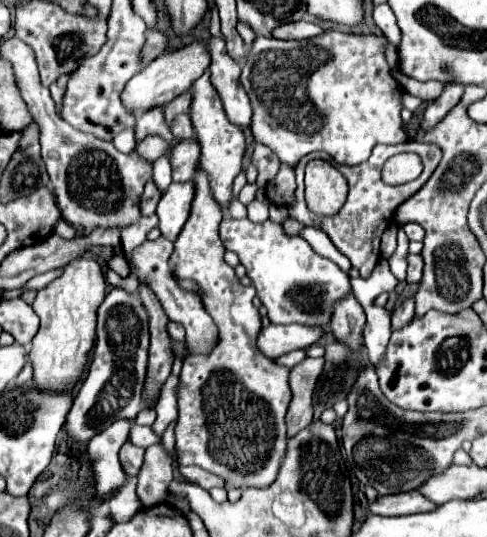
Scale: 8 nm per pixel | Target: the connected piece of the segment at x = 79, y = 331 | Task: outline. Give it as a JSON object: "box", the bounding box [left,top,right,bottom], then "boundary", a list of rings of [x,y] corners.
{"box":[29,261,107,393],"boundary":[[[71,261],[59,279],[37,293],[33,309],[41,319],[41,327],[29,351],[35,389],[65,393],[77,385],[95,345],[97,309],[105,299],[105,291],[107,281],[97,261]]]}

